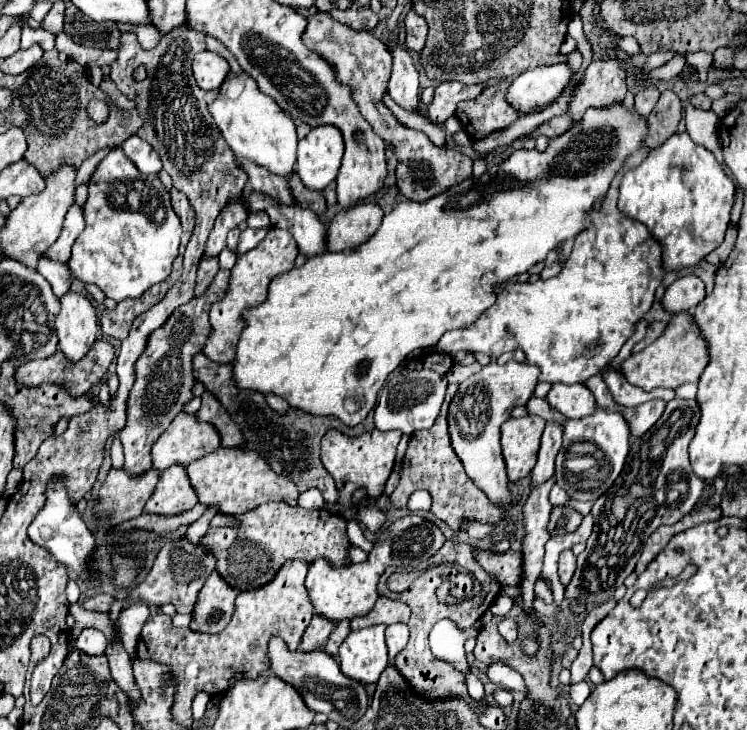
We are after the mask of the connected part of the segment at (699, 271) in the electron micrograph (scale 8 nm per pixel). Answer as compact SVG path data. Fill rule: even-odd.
M700 263L696 270L693 272L701 278L706 287L706 295L709 295L714 288L714 279L718 267L709 265L709 263Z

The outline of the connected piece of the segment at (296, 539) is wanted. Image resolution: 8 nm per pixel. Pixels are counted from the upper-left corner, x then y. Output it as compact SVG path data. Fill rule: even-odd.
M266 503L248 511L240 517L240 527L210 527L206 535L200 539L200 545L206 547L216 557L216 571L220 577L238 591L258 589L270 583L280 567L290 561L306 561L312 563L316 559L326 559L332 567L350 565L348 561L348 535L346 521L342 515L332 513L328 509L308 511L302 507L290 507L284 503ZM248 545L248 547L236 547Z

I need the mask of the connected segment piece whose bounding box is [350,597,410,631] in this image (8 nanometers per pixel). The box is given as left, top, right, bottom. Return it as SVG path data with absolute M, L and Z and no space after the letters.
M380 597L374 605L374 609L364 615L364 617L354 617L350 621L350 629L362 629L362 627L370 627L370 625L392 625L392 623L408 623L410 619L410 607L406 607L406 603L400 601L392 601L386 597Z

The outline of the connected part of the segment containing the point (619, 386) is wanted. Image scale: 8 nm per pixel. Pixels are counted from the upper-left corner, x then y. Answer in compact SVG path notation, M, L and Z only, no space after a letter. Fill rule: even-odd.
M614 369L610 371L604 371L604 381L614 397L614 401L620 405L620 407L638 407L650 399L664 399L664 401L670 401L674 399L674 391L672 389L654 389L654 391L642 391L640 387L634 387L626 381L626 377Z

